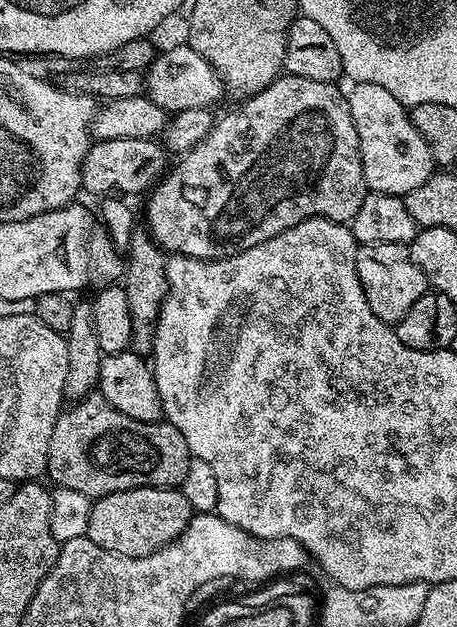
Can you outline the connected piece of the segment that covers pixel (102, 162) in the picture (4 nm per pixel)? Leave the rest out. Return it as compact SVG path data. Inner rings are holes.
M150 138L105 142L96 140L89 145L84 157L80 169L80 184L85 191L89 190L95 196L111 195L113 192L120 196L143 195L164 178L169 166L169 155L159 141Z

